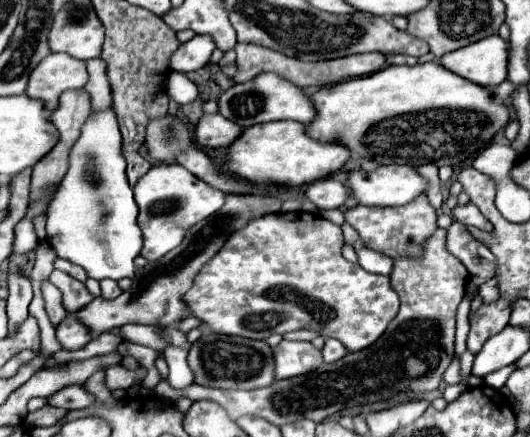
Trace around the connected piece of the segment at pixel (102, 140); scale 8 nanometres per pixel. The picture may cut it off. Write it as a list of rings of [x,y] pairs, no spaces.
[[[112,108],[92,110],[80,138],[68,156],[68,172],[48,206],[48,244],[56,254],[86,270],[94,280],[120,280],[134,276],[134,258],[142,248],[142,232],[136,224],[138,204],[126,180],[122,136]]]

